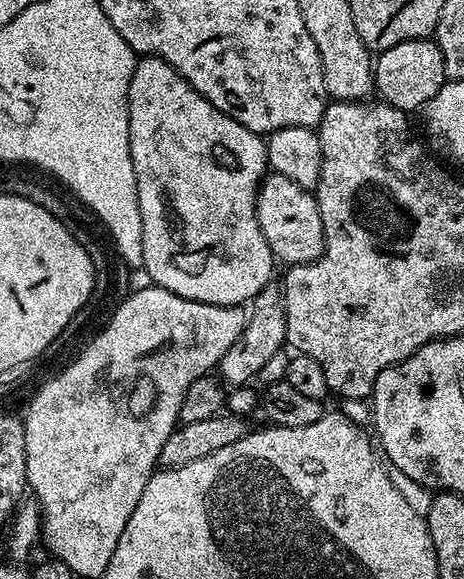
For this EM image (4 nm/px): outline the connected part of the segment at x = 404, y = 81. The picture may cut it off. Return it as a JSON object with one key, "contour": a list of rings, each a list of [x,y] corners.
{"contour":[[[430,38],[404,40],[404,44],[396,44],[396,48],[381,51],[373,59],[374,89],[381,101],[394,106],[398,110],[421,111],[436,92],[447,82],[444,56],[440,52],[437,41]]]}

